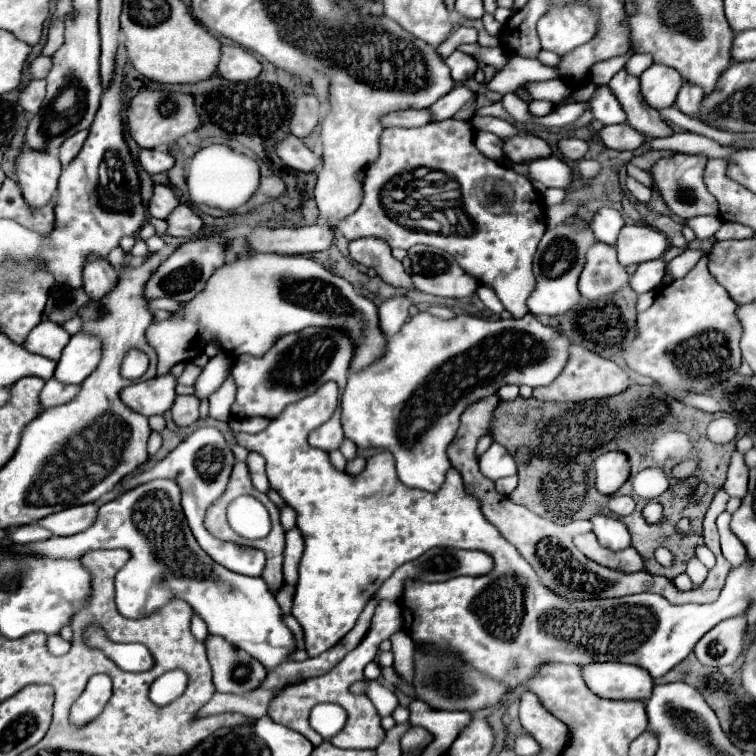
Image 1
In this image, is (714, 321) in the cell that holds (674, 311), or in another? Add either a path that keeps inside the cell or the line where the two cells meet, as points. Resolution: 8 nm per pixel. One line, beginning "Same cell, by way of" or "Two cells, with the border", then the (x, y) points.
Same cell, by way of (694, 312)

